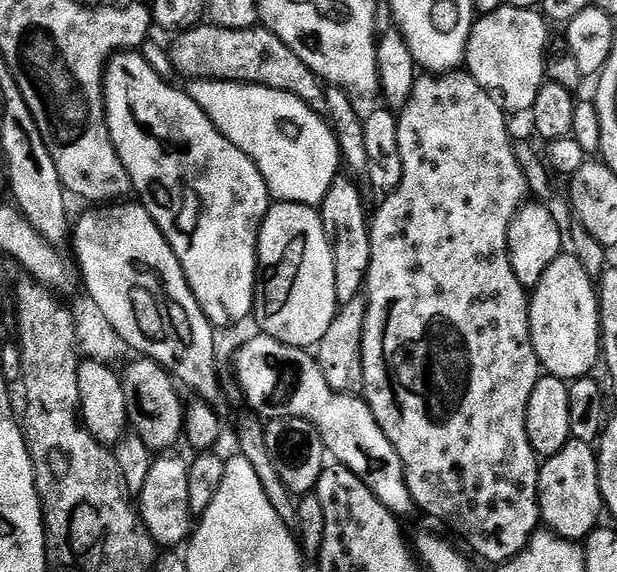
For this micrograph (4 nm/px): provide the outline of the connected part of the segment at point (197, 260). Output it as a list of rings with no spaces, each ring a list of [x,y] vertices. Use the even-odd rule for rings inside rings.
[[[125,51],[116,54],[109,61],[108,67],[104,71],[104,112],[108,115],[110,139],[118,151],[118,159],[122,159],[122,167],[126,167],[126,171],[130,175],[135,196],[140,196],[137,197],[139,204],[143,205],[144,210],[154,219],[154,223],[162,231],[166,243],[170,243],[170,247],[186,275],[190,291],[194,295],[194,299],[199,303],[200,310],[206,315],[206,319],[214,327],[236,325],[239,321],[246,320],[247,317],[249,320],[254,313],[256,290],[258,288],[256,244],[260,238],[260,228],[264,222],[264,217],[268,213],[270,204],[268,184],[264,182],[258,167],[251,159],[238,147],[234,147],[234,143],[230,143],[230,139],[223,137],[214,127],[214,123],[204,114],[202,107],[198,107],[198,103],[194,103],[194,99],[188,96],[183,88],[175,89],[174,85],[155,74],[140,52]]]

